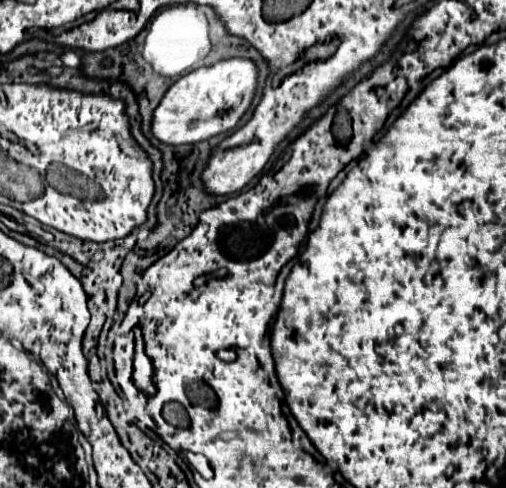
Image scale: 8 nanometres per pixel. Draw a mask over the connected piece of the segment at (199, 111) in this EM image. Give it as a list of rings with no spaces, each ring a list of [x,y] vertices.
[[[232,57],[180,77],[154,111],[152,133],[168,145],[188,145],[232,131],[252,105],[258,89],[258,67],[248,57]]]

